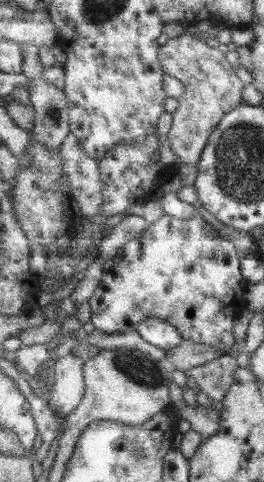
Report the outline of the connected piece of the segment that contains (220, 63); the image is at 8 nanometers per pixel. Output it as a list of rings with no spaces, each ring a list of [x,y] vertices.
[[[188,33],[169,38],[160,46],[159,58],[164,73],[180,79],[186,89],[185,93],[177,98],[179,105],[172,113],[172,126],[168,132],[172,152],[178,162],[199,164],[205,147],[220,121],[242,104],[247,85],[237,77],[235,67],[229,65],[222,47],[209,47],[207,43]]]

